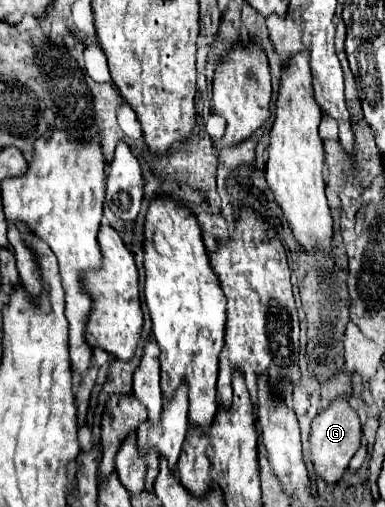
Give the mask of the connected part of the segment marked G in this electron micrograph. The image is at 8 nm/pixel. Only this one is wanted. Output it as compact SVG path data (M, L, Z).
M347 398L333 400L325 412L315 416L311 424L311 434L309 434L309 458L315 468L315 474L327 486L335 486L341 480L343 472L347 470L349 460L359 448L359 440L361 440L361 422L355 410L349 406Z

